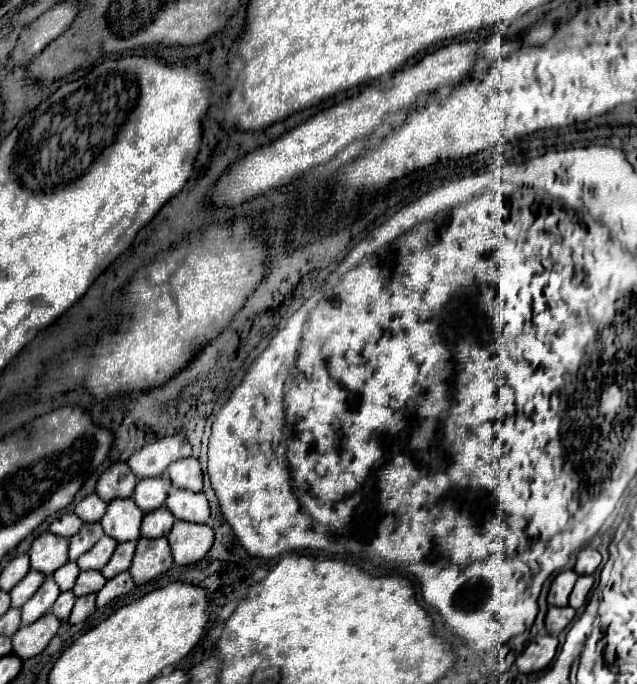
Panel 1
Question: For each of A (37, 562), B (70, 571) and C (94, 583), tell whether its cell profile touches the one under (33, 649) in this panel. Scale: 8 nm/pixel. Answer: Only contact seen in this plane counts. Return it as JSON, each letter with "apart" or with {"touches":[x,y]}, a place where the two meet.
{"A":"apart","B":"apart","C":"apart"}

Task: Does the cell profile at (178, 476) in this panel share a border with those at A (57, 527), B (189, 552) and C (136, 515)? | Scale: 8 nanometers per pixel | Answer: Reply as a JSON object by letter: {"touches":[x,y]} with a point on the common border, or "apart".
{"A":"apart","B":"apart","C":"apart"}

